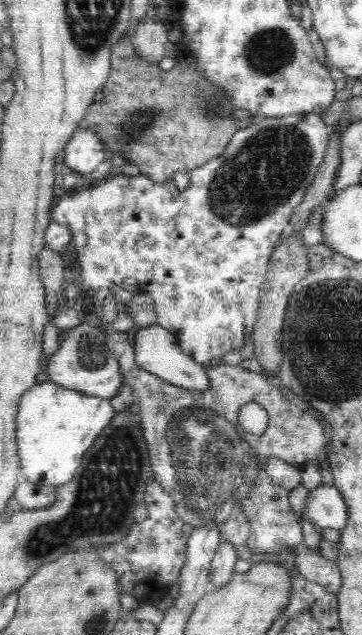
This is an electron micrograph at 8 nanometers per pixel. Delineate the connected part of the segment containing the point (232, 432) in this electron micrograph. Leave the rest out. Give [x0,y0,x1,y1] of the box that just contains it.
[104,327,342,593]

